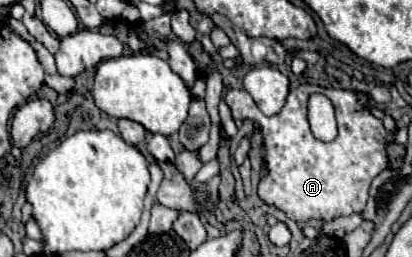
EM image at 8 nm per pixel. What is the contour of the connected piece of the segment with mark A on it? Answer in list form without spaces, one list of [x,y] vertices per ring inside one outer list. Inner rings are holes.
[[[301,84],[299,88],[291,90],[285,106],[281,108],[279,114],[275,116],[265,116],[255,102],[249,98],[247,92],[237,92],[237,90],[227,90],[225,92],[225,102],[231,106],[233,118],[235,120],[251,120],[261,128],[261,134],[265,138],[265,162],[267,162],[267,176],[261,178],[259,182],[259,196],[263,202],[279,208],[281,212],[287,214],[287,218],[295,222],[307,222],[307,220],[331,220],[341,214],[353,214],[353,212],[363,212],[367,204],[367,192],[371,186],[371,180],[387,168],[387,152],[385,152],[385,128],[379,118],[375,116],[365,116],[363,118],[363,96],[351,90],[321,88],[313,84]],[[311,94],[325,94],[331,98],[335,106],[335,116],[339,122],[339,136],[333,142],[321,142],[313,136],[307,120],[307,102]]]

